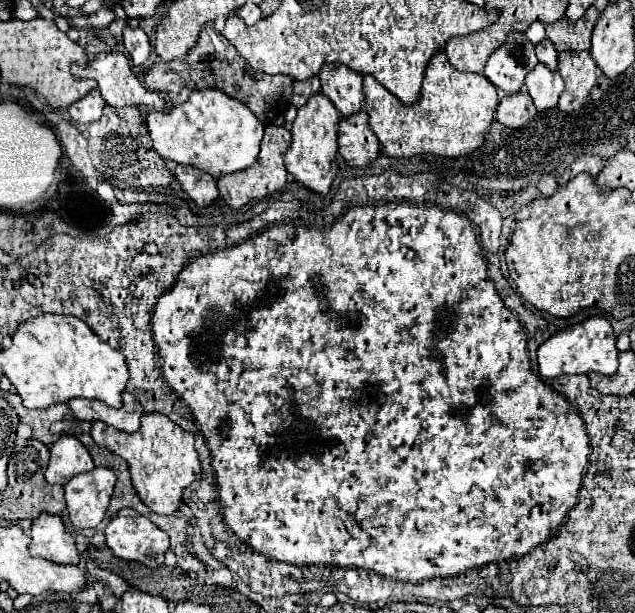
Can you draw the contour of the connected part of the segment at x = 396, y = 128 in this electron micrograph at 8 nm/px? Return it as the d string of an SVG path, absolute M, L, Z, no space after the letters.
M438 50L428 62L420 98L414 104L400 102L372 74L364 74L364 96L368 100L366 112L370 116L370 128L378 136L384 152L394 158L410 158L416 154L466 156L482 146L498 106L496 86L484 74L454 70L444 50Z

